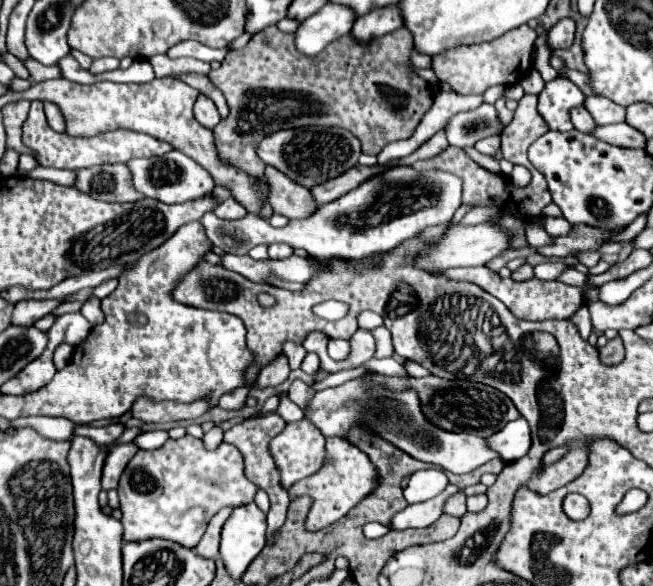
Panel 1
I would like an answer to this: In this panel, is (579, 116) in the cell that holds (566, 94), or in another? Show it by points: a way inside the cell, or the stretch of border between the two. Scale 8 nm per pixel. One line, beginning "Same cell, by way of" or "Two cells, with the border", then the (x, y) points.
Two cells, with the border (574, 129), (574, 125), (570, 122), (571, 109), (575, 108), (576, 106), (583, 106)

